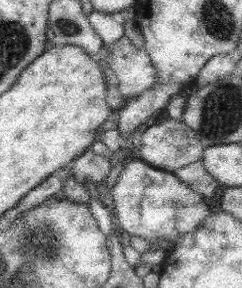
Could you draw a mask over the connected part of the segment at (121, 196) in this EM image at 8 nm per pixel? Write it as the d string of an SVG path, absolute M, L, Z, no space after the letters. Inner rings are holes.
M132 158L124 162L124 168L110 192L115 205L116 229L124 237L138 235L154 247L156 241L165 237L166 251L179 243L183 233L193 232L203 227L209 212L213 212L207 204L208 199L203 199L201 193L185 185L177 175Z

